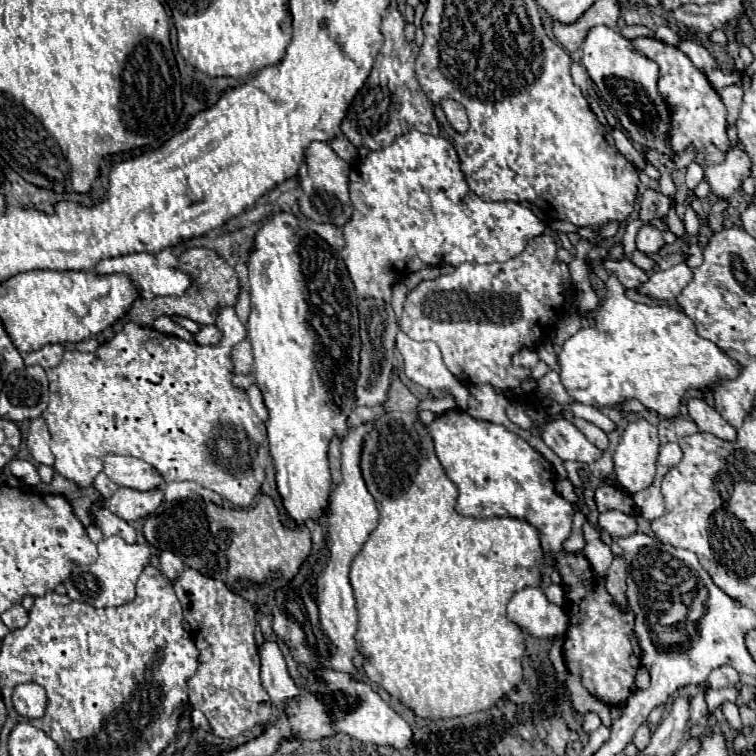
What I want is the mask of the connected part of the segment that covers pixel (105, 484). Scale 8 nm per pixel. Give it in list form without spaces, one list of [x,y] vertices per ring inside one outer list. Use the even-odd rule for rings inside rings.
[[[104,472],[96,476],[96,480],[94,480],[94,488],[96,488],[104,498],[110,498],[110,496],[118,490],[118,486],[116,486]]]

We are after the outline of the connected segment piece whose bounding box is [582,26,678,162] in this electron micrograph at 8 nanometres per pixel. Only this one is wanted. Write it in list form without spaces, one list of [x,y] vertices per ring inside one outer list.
[[[594,26],[584,44],[584,66],[594,80],[600,98],[606,100],[606,104],[616,112],[622,128],[630,136],[630,140],[638,146],[650,148],[658,154],[670,156],[670,160],[678,160],[678,154],[668,146],[670,140],[670,108],[664,102],[664,98],[658,92],[658,64],[644,54],[640,54],[630,40],[626,40],[622,34],[614,32],[608,26]]]

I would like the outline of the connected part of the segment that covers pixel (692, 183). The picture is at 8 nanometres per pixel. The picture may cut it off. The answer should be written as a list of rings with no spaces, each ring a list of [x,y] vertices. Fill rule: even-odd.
[[[692,162],[687,167],[685,175],[685,183],[688,188],[688,192],[692,193],[703,178],[704,178],[704,169],[695,162]]]

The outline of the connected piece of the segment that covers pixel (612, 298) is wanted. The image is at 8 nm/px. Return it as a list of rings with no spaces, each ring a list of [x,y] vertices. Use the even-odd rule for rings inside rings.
[[[610,274],[606,288],[608,296],[604,304],[598,308],[596,326],[580,328],[570,340],[564,342],[558,354],[562,384],[574,400],[594,408],[612,408],[618,402],[636,398],[656,414],[664,418],[674,418],[680,414],[680,398],[684,396],[684,392],[688,392],[688,388],[700,392],[704,392],[706,388],[712,390],[720,384],[720,380],[732,380],[740,374],[742,366],[734,358],[724,354],[714,342],[700,338],[696,334],[694,322],[682,310],[670,306],[648,306],[630,300],[624,294],[624,286],[614,274]]]

